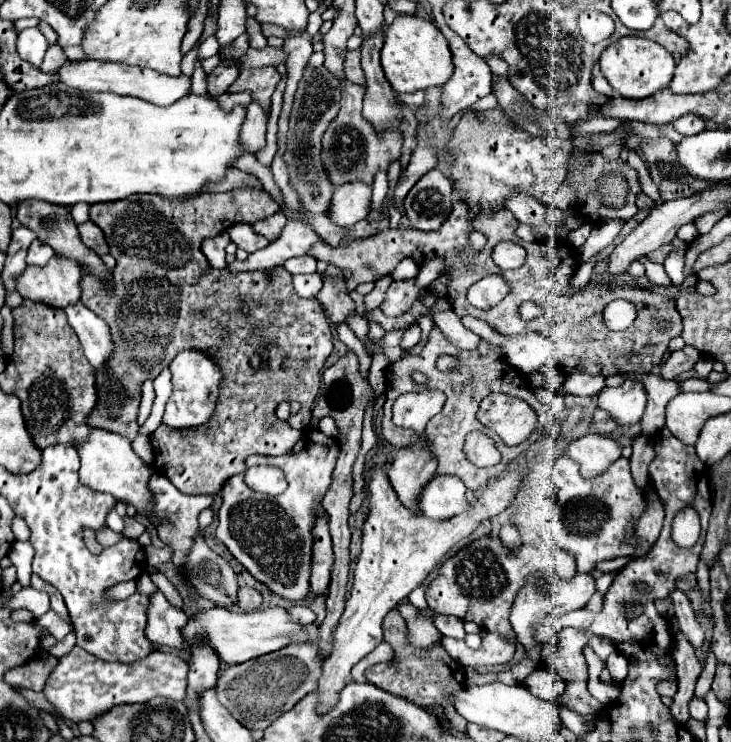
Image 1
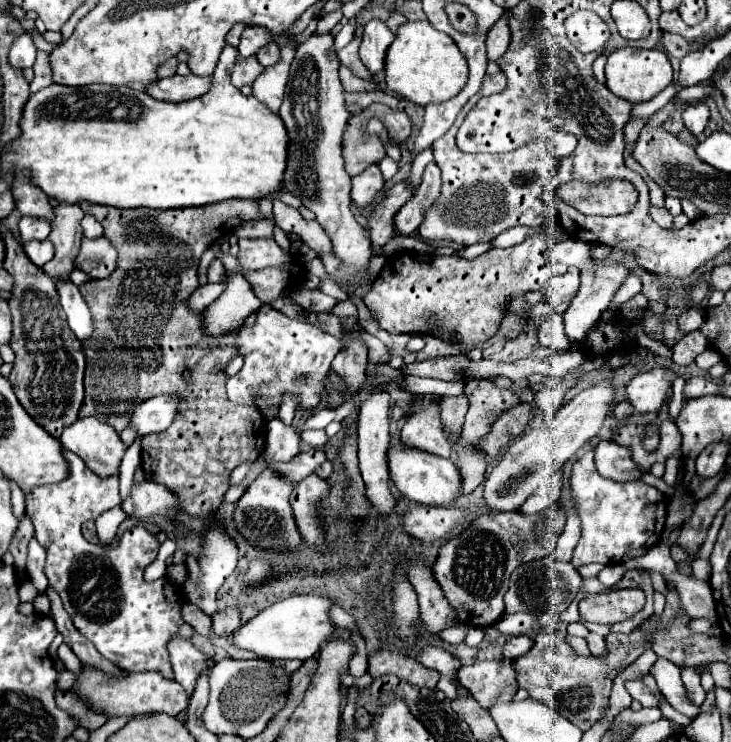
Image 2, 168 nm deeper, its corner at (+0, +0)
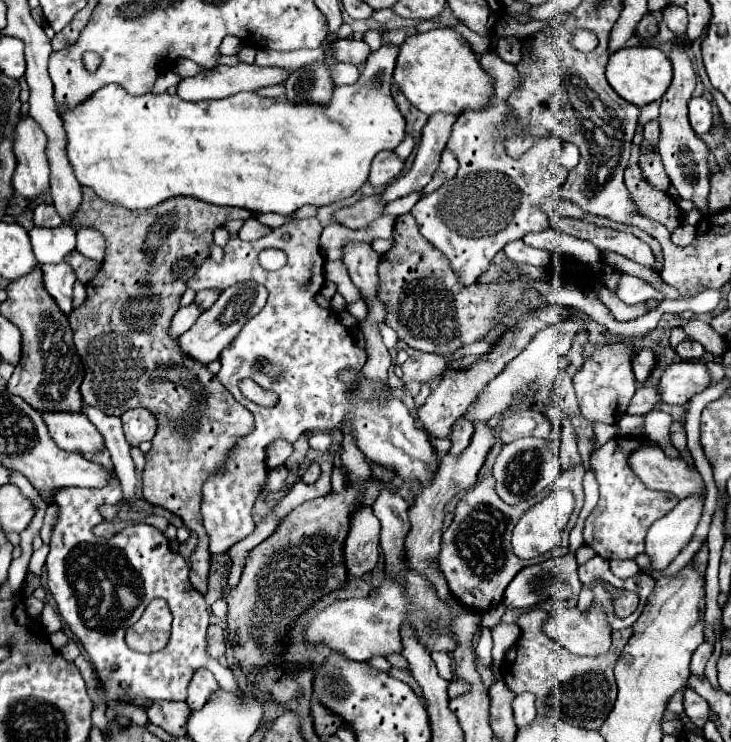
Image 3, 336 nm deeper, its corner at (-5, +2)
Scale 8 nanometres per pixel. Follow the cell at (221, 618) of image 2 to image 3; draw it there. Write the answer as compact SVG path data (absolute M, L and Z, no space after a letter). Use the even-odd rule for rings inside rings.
M209 625L209 631L207 631L207 653L213 657L213 659L219 659L225 655L225 633L219 625Z

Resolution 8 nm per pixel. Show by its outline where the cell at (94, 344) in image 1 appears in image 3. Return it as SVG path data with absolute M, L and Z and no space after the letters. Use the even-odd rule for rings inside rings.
M55 263L55 265L41 265L41 271L45 291L55 299L55 303L63 313L71 313L73 285L77 281L71 267L67 263Z

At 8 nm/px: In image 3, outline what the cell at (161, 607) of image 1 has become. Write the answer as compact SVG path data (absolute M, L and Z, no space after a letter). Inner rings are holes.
M209 669L195 671L195 675L189 683L189 697L187 697L187 705L191 707L191 711L199 711L209 701L211 693L215 693L217 689L219 689L219 685Z

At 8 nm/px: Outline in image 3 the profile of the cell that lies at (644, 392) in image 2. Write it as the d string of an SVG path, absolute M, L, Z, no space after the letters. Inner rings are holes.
M681 361L663 371L659 381L661 401L669 405L685 405L689 399L711 385L711 375L705 361Z

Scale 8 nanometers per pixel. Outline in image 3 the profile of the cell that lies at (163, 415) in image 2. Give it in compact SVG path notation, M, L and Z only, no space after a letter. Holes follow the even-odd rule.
M129 409L121 415L123 433L131 447L139 445L141 441L151 441L155 435L155 417L147 409Z

